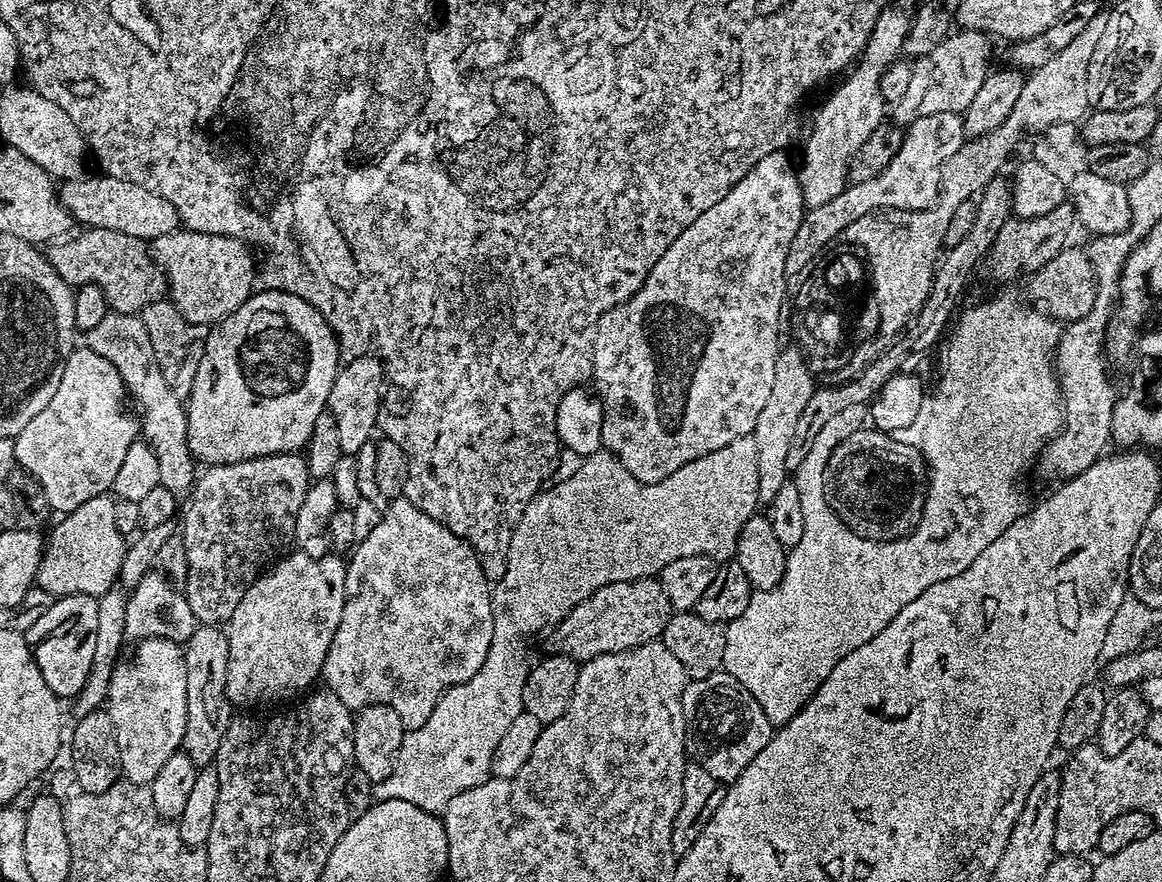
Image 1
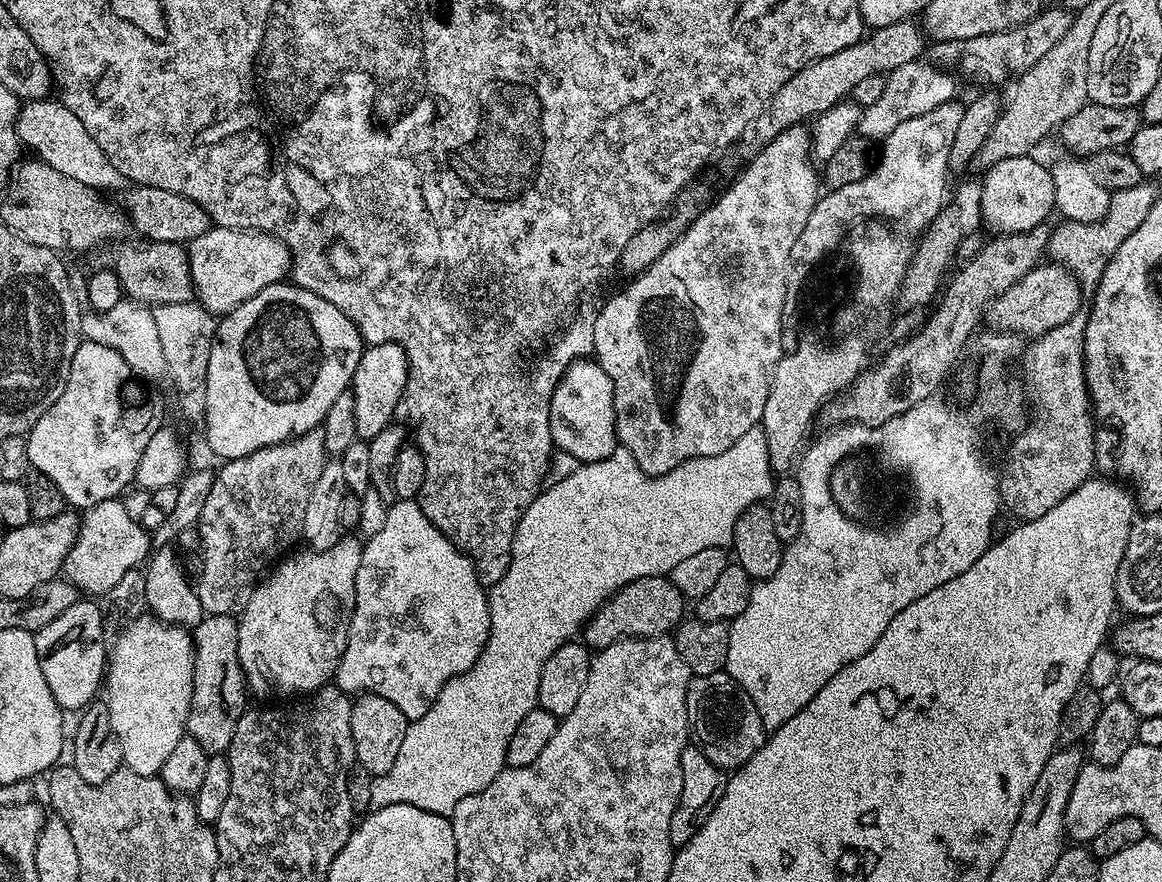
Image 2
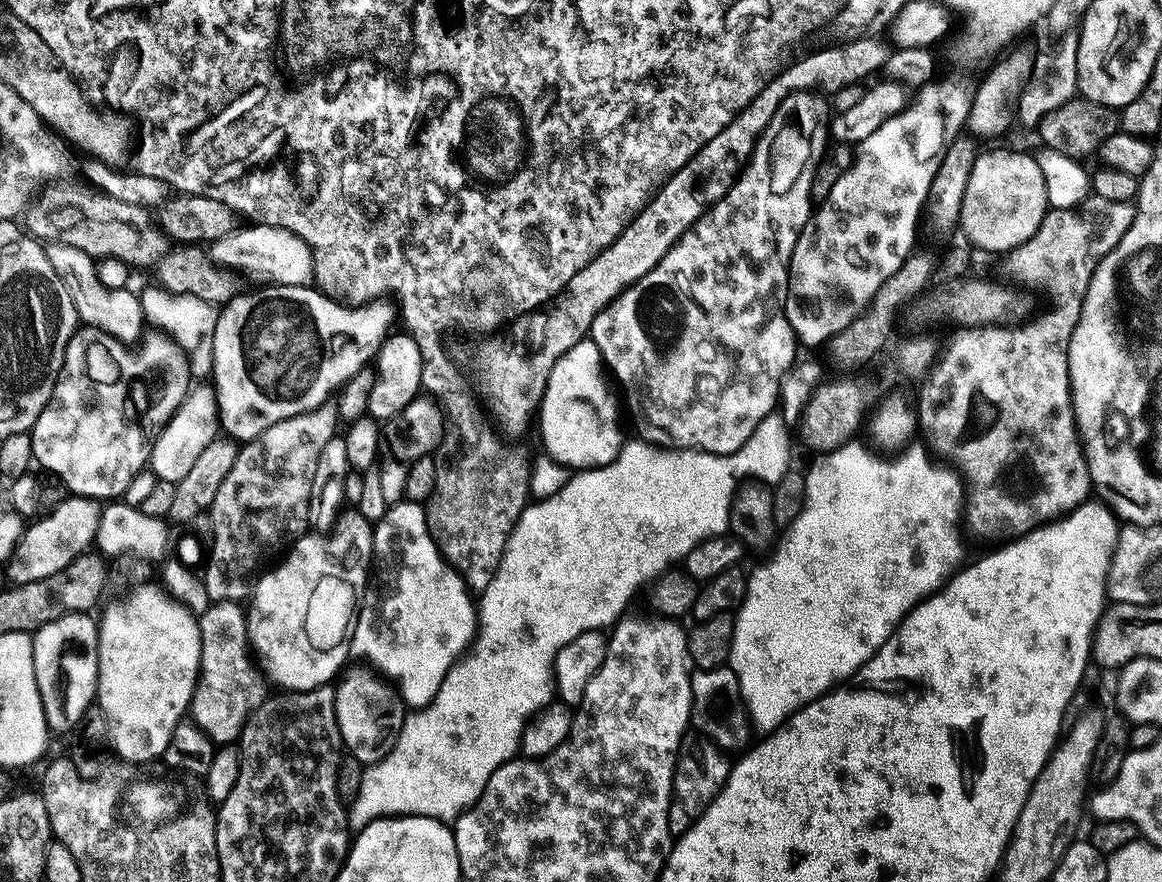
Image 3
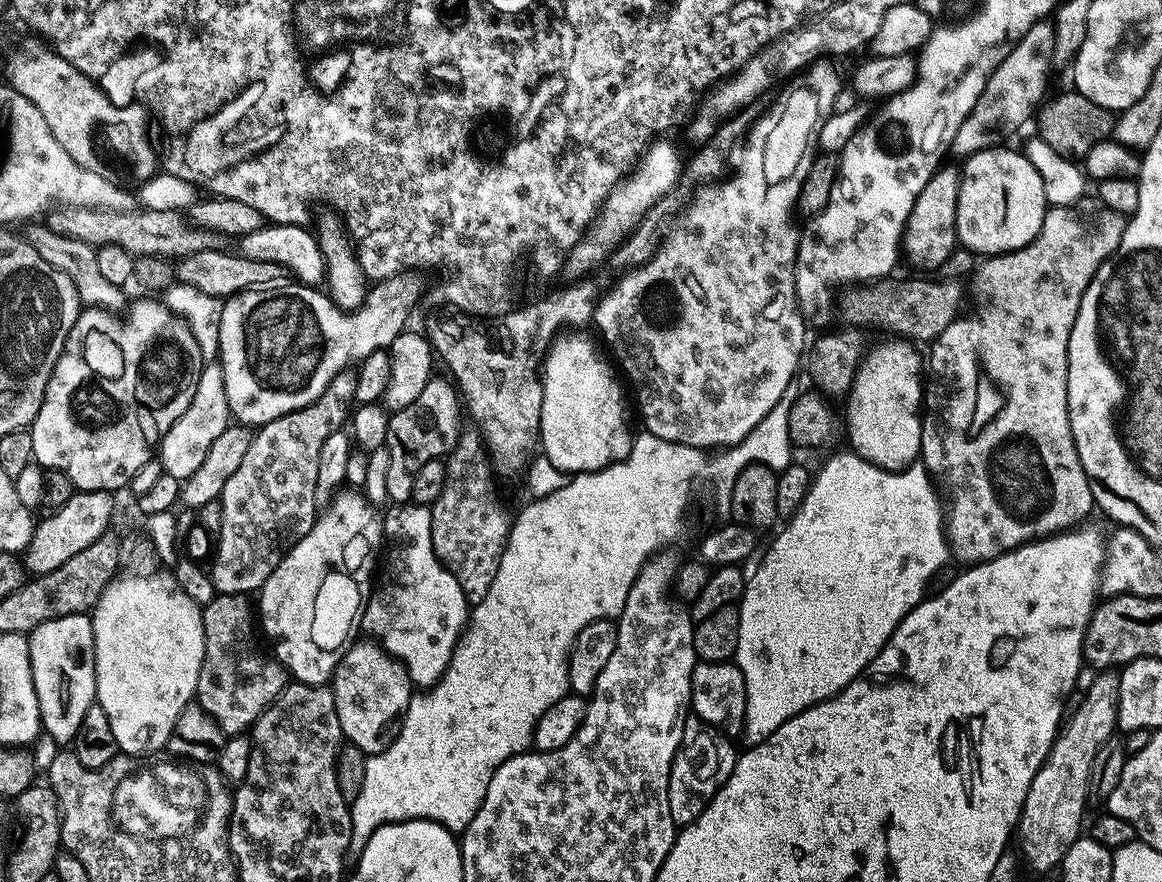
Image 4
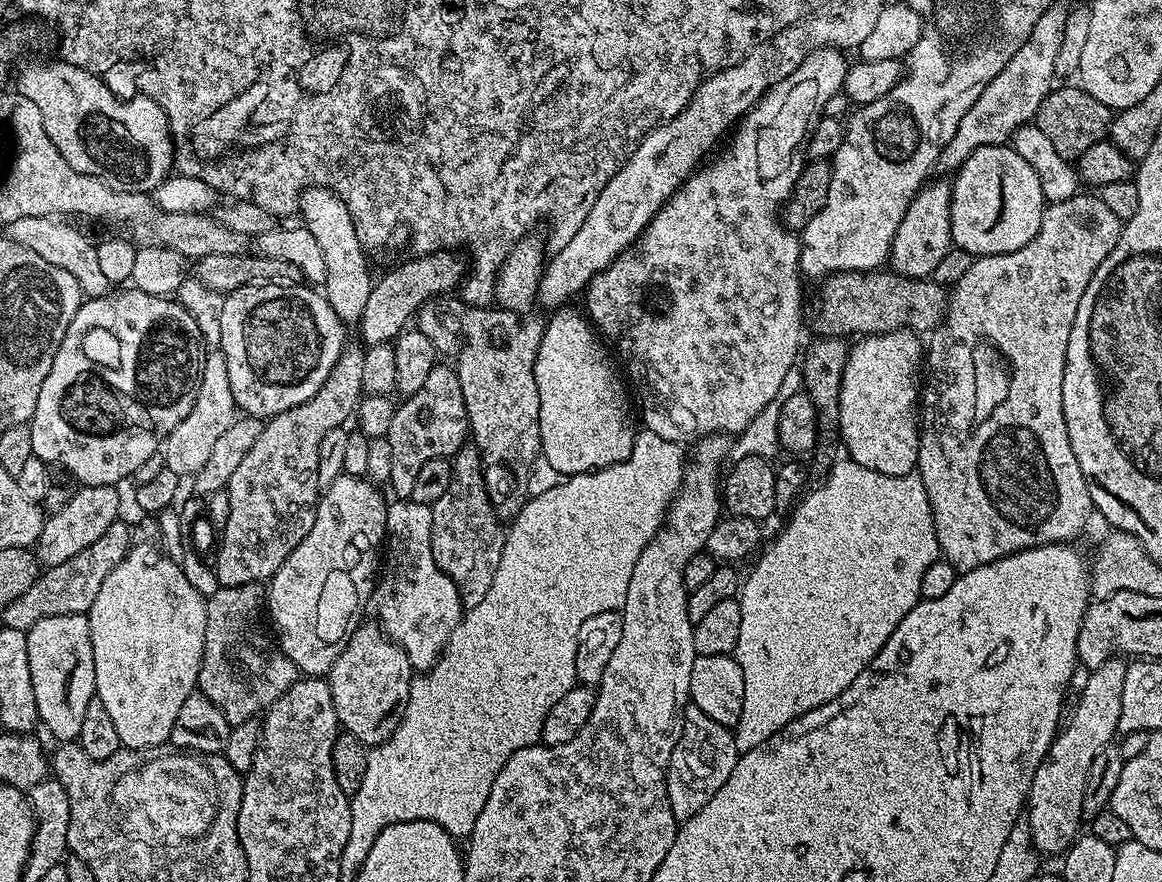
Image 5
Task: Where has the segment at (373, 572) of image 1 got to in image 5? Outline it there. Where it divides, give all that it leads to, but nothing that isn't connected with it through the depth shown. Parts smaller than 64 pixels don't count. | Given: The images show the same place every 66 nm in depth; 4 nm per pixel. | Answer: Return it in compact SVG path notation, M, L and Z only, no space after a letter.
M396 498L393 501L388 504L386 551L382 556L382 571L370 593L370 608L372 604L380 627L408 655L413 669L427 670L436 665L452 631L460 625L462 605L454 582L436 565L431 553L431 507L410 498Z

